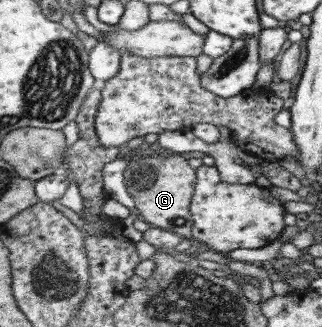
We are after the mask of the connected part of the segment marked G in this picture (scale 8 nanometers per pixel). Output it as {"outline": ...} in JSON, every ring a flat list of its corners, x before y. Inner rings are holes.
{"outline":[[156,145,151,146,149,156,141,153,141,156,136,153,126,151,125,160,127,160,127,168,123,170,124,185,126,193,131,197,131,200,135,204,135,209,138,212,139,217,145,221,150,227,161,228,167,231,172,231,177,235,183,237,190,236,190,229,192,226,191,214,190,214,190,201,193,195,193,188,195,185,195,173,194,170,189,167,187,161,180,157,179,154,171,152,170,154,163,153,164,157,155,153]]}

